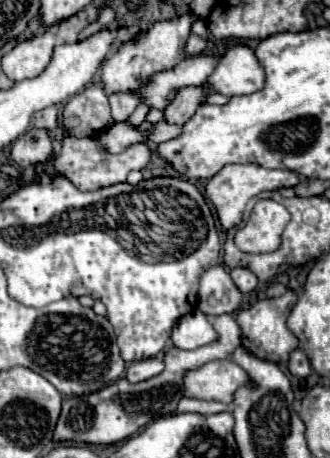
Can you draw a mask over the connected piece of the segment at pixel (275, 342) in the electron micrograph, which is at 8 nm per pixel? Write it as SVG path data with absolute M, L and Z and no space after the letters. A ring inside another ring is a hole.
M286 291L282 297L276 299L262 299L256 305L252 305L250 309L242 309L236 315L236 321L242 329L242 347L252 353L258 359L264 361L272 361L278 365L286 365L288 363L288 355L298 347L298 339L294 337L294 333L286 327L286 317L290 313L290 309L296 303L296 295L294 291Z

